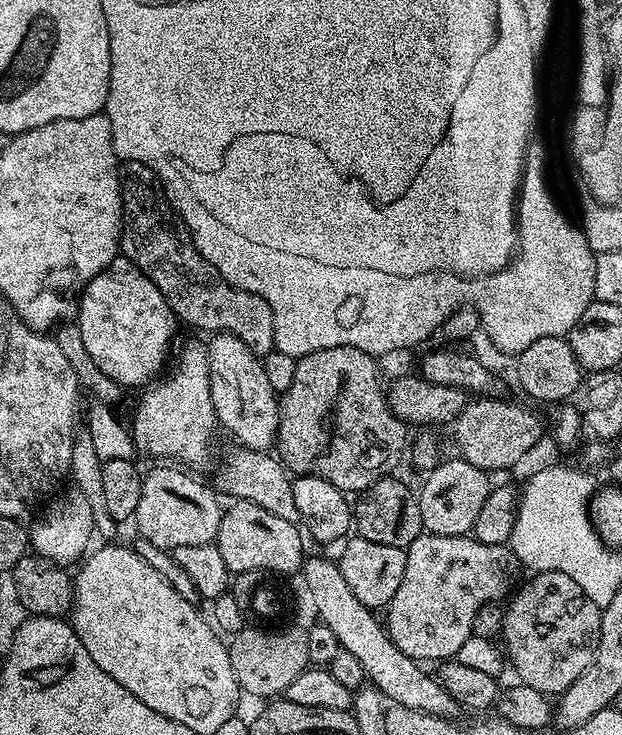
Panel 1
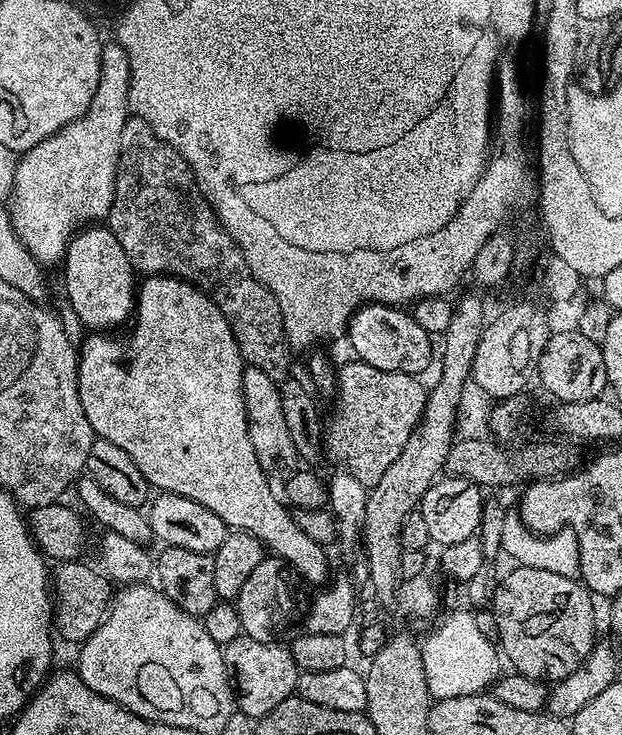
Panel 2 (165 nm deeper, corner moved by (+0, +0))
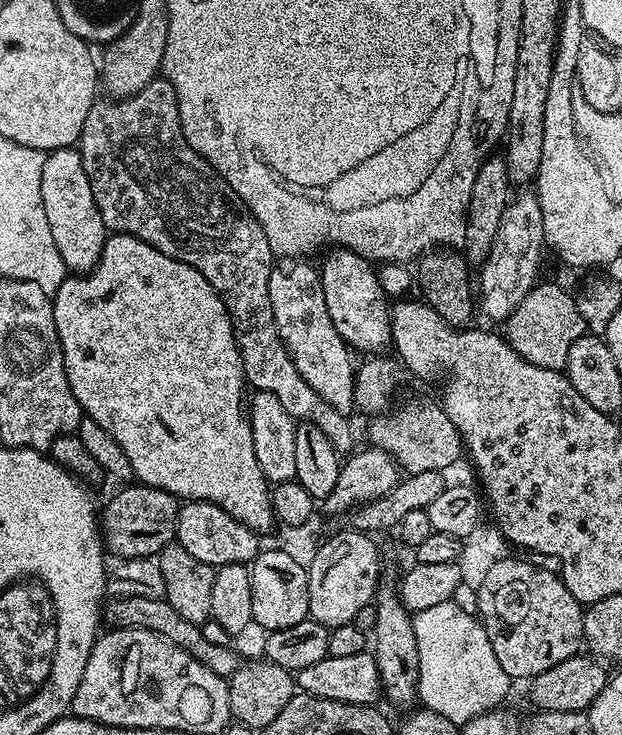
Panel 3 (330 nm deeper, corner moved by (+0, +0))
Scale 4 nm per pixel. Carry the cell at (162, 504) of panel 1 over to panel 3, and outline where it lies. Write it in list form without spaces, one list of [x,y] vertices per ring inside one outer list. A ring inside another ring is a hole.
[[[190,500],[181,503],[176,527],[175,543],[186,550],[186,554],[194,554],[198,562],[206,562],[213,566],[221,564],[246,564],[251,565],[252,560],[262,550],[261,537],[250,526],[238,522],[222,510],[222,506],[211,504],[205,500]]]

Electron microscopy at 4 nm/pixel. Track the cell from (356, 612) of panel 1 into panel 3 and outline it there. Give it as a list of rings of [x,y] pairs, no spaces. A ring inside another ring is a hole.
[[[125,232],[109,235],[104,241],[104,249],[98,263],[90,271],[83,274],[69,274],[58,286],[52,296],[52,309],[54,310],[54,326],[58,330],[58,338],[62,346],[62,358],[66,366],[66,378],[70,382],[70,390],[74,390],[74,398],[78,398],[81,413],[87,419],[98,422],[102,430],[114,437],[114,442],[122,446],[126,458],[130,458],[133,477],[146,486],[154,486],[174,494],[181,501],[205,500],[211,504],[222,506],[228,514],[238,518],[250,530],[257,534],[265,534],[274,525],[272,513],[272,494],[267,478],[262,474],[262,466],[258,466],[258,458],[254,454],[254,434],[252,422],[246,411],[246,396],[244,400],[244,367],[240,357],[240,347],[232,329],[232,315],[224,305],[224,299],[186,262],[178,262],[162,250],[154,250],[146,242],[134,238]]]

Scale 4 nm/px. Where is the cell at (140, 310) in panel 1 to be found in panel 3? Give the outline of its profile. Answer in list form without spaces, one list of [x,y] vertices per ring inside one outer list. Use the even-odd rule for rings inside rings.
[[[75,147],[56,148],[45,155],[42,166],[42,210],[46,210],[46,222],[50,222],[50,235],[54,238],[54,246],[58,246],[58,254],[62,254],[62,262],[68,267],[69,273],[83,274],[90,271],[100,260],[106,229],[102,214],[98,210],[98,202],[94,202],[94,190],[90,190],[90,178]]]

